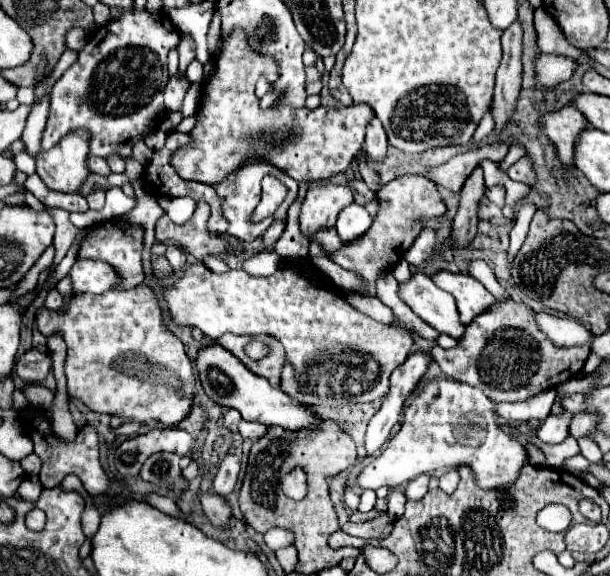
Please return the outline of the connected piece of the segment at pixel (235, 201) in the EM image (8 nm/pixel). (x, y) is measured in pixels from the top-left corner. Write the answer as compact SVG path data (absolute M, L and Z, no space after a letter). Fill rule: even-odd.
M253 162L253 164L247 164L247 166L243 166L243 168L239 168L235 174L229 176L229 180L221 182L221 184L217 186L217 196L221 198L223 216L225 216L225 220L229 222L227 234L233 236L233 238L237 238L237 240L241 240L243 244L247 244L247 242L253 242L255 238L259 238L259 236L271 226L273 220L277 220L277 218L287 218L287 208L289 208L289 206L293 204L293 200L297 198L297 184L295 184L293 178L289 178L285 172L277 170L275 166L269 166L269 164L265 164L265 162ZM267 174L279 178L279 180L287 186L287 198L285 198L283 204L279 204L279 208L275 210L275 214L273 214L271 218L265 218L263 222L253 224L253 222L251 222L251 214L253 214L253 210L257 208L257 204L259 204L259 200L261 200L261 180L263 180Z

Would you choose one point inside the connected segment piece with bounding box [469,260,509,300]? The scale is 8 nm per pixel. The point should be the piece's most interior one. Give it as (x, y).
(479, 269)

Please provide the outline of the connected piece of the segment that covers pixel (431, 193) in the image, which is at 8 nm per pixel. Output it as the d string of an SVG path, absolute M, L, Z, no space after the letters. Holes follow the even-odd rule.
M399 176L391 180L377 192L377 202L381 210L373 220L369 232L359 240L341 246L339 252L331 256L331 260L341 268L359 274L363 284L367 284L367 288L363 288L363 296L375 296L375 276L379 276L379 272L385 272L387 268L393 268L403 258L401 254L405 254L405 248L423 230L421 218L437 218L447 212L437 186L423 176ZM391 252L395 252L397 256L391 256Z

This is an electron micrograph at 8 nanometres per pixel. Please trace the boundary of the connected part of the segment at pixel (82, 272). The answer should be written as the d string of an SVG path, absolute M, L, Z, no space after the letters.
M77 260L69 272L73 294L93 292L103 294L119 282L115 270L109 264L95 262L95 260Z

